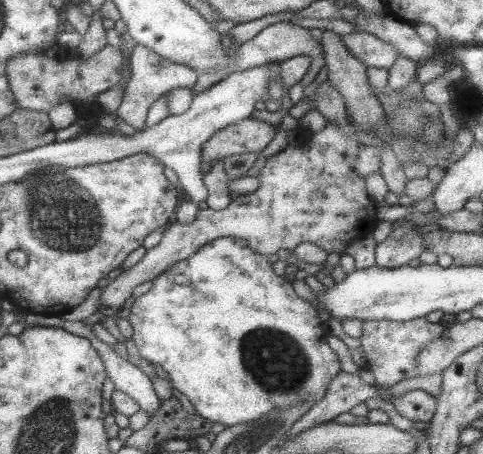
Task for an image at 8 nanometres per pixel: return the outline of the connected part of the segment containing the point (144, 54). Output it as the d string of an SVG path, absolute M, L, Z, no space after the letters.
M138 44L134 56L132 56L133 77L127 86L126 97L122 107L117 111L119 117L132 125L136 131L147 127L146 118L151 103L162 94L172 89L192 88L196 85L196 79L200 73L190 66L182 65L152 51L145 45Z

